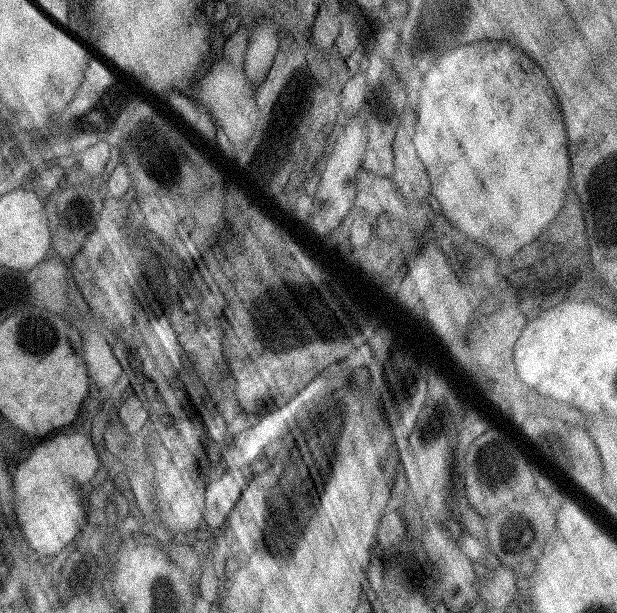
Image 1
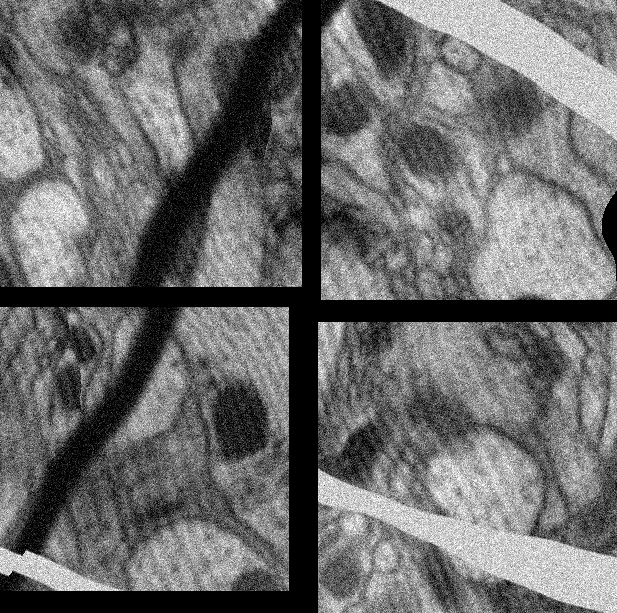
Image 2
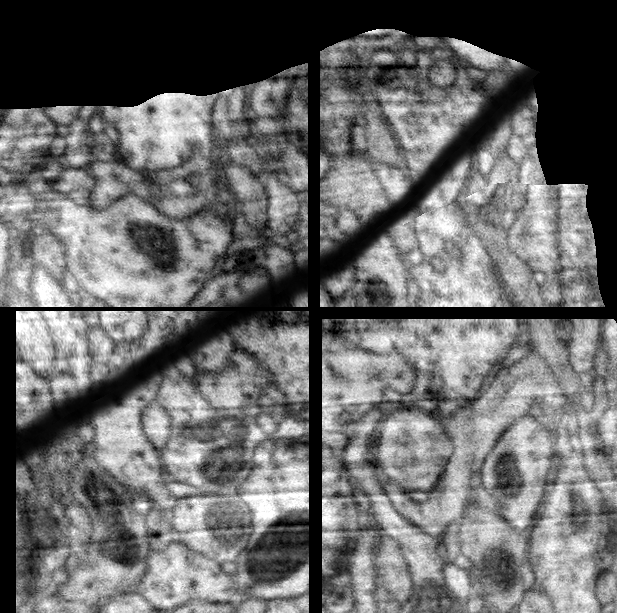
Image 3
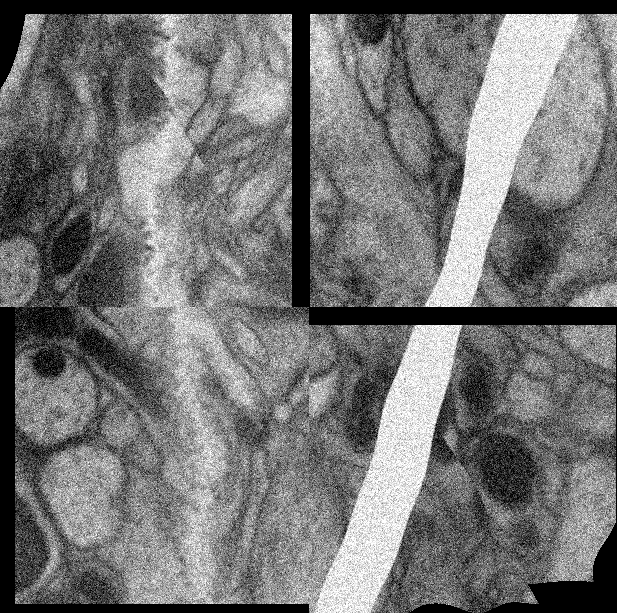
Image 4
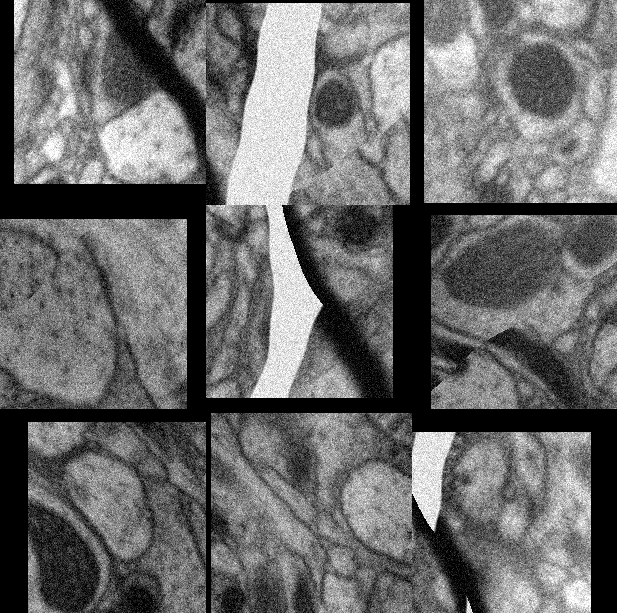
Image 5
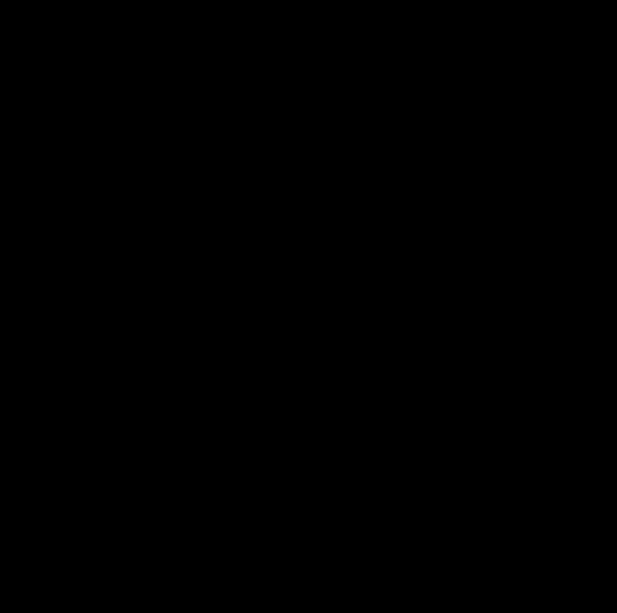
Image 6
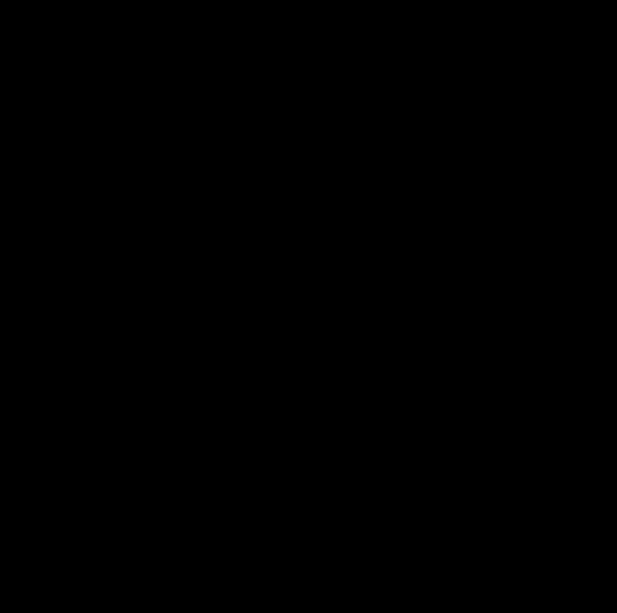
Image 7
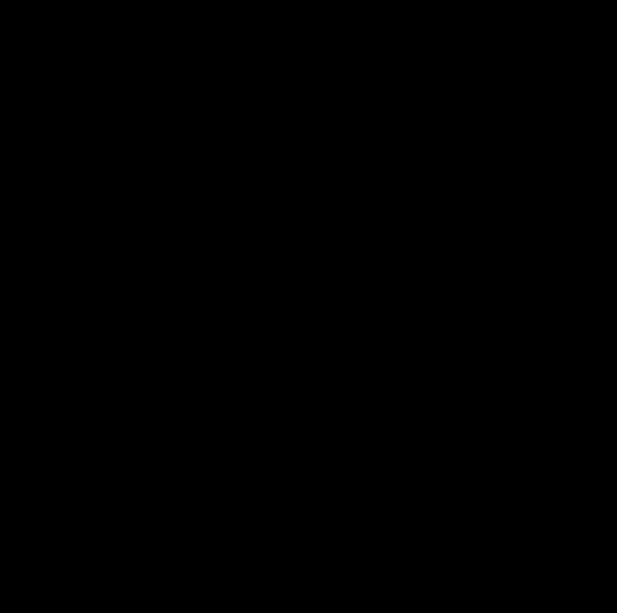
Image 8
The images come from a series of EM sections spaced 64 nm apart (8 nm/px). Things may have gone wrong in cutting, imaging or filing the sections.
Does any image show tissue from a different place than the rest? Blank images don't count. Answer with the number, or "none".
3

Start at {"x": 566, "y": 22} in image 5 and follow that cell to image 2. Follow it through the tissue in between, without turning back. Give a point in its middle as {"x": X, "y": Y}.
{"x": 447, "y": 91}

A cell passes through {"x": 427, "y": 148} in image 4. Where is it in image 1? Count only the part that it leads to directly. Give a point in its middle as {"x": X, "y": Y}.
{"x": 411, "y": 176}

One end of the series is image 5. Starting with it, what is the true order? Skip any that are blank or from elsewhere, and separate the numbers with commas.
5, 4, 2, 1

